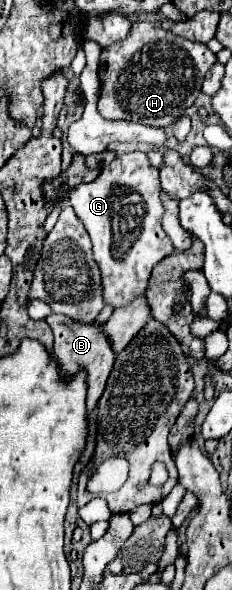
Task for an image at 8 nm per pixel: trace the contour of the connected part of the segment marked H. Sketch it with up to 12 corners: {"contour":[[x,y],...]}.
{"contour":[[136,21],[102,49],[104,119],[172,125],[216,55]]}

